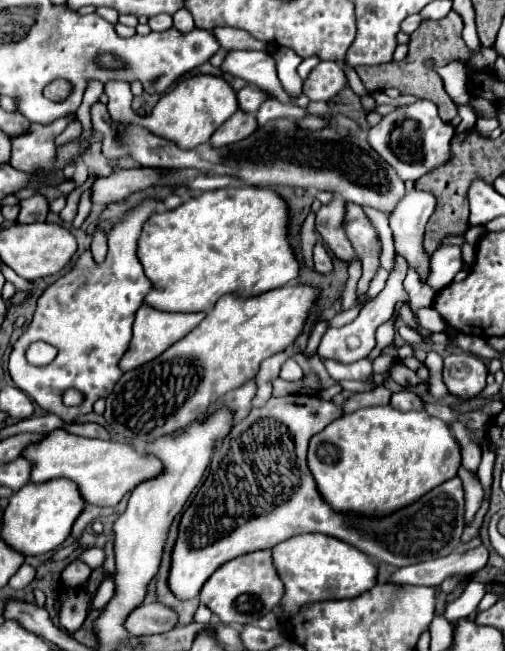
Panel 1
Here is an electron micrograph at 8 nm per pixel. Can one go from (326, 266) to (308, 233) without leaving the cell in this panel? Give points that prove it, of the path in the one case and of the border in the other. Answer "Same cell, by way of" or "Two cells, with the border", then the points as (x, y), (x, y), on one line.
Two cells, with the border (315, 269), (313, 259), (314, 246), (316, 246), (316, 244), (321, 241)

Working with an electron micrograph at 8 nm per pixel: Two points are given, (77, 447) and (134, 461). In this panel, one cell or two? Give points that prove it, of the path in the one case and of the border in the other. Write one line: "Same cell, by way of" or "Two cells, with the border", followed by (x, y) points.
Same cell, by way of (105, 465)

